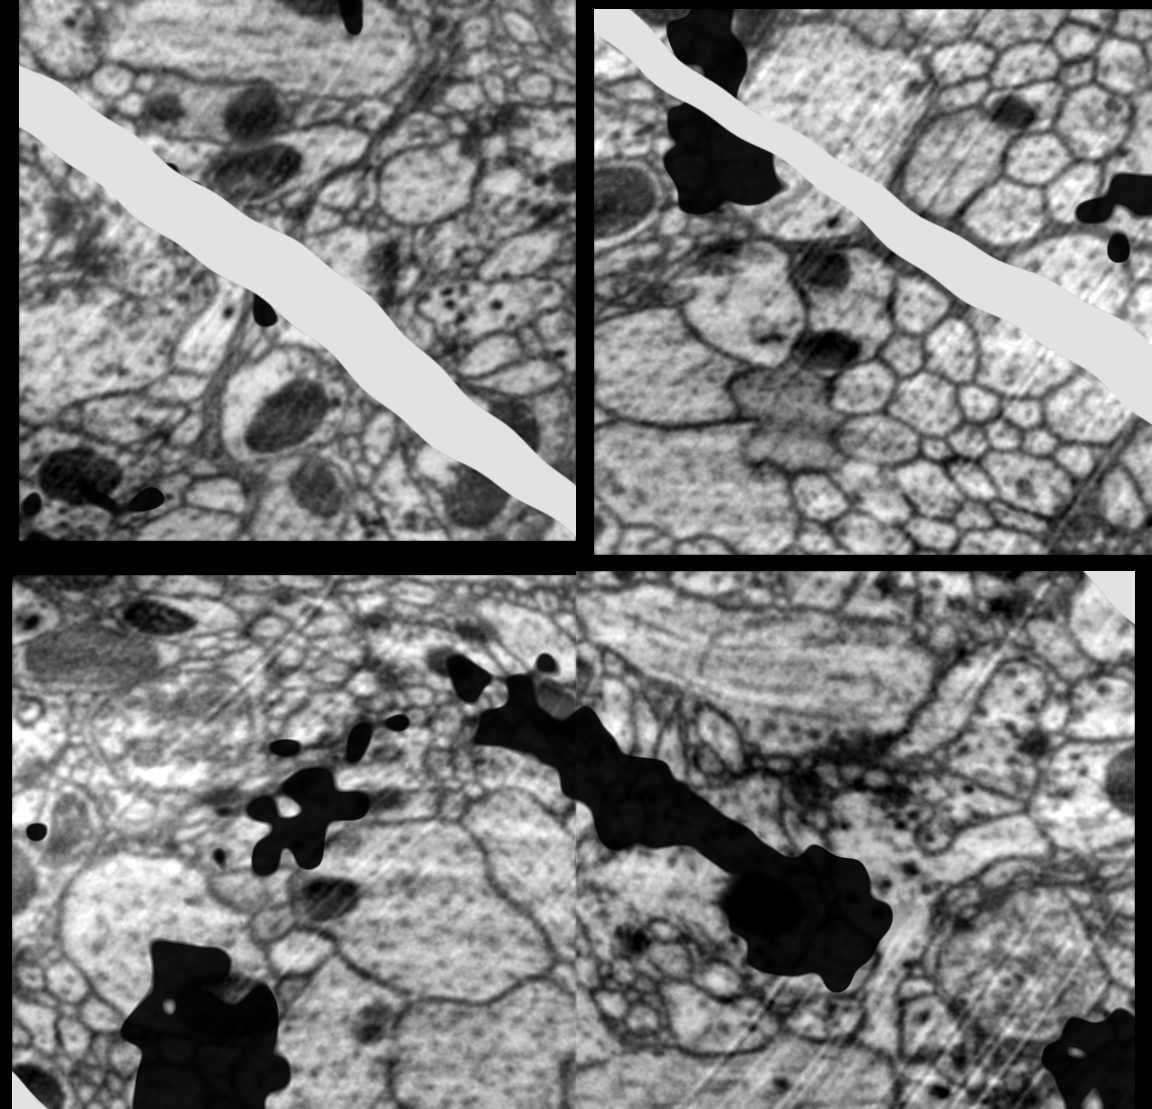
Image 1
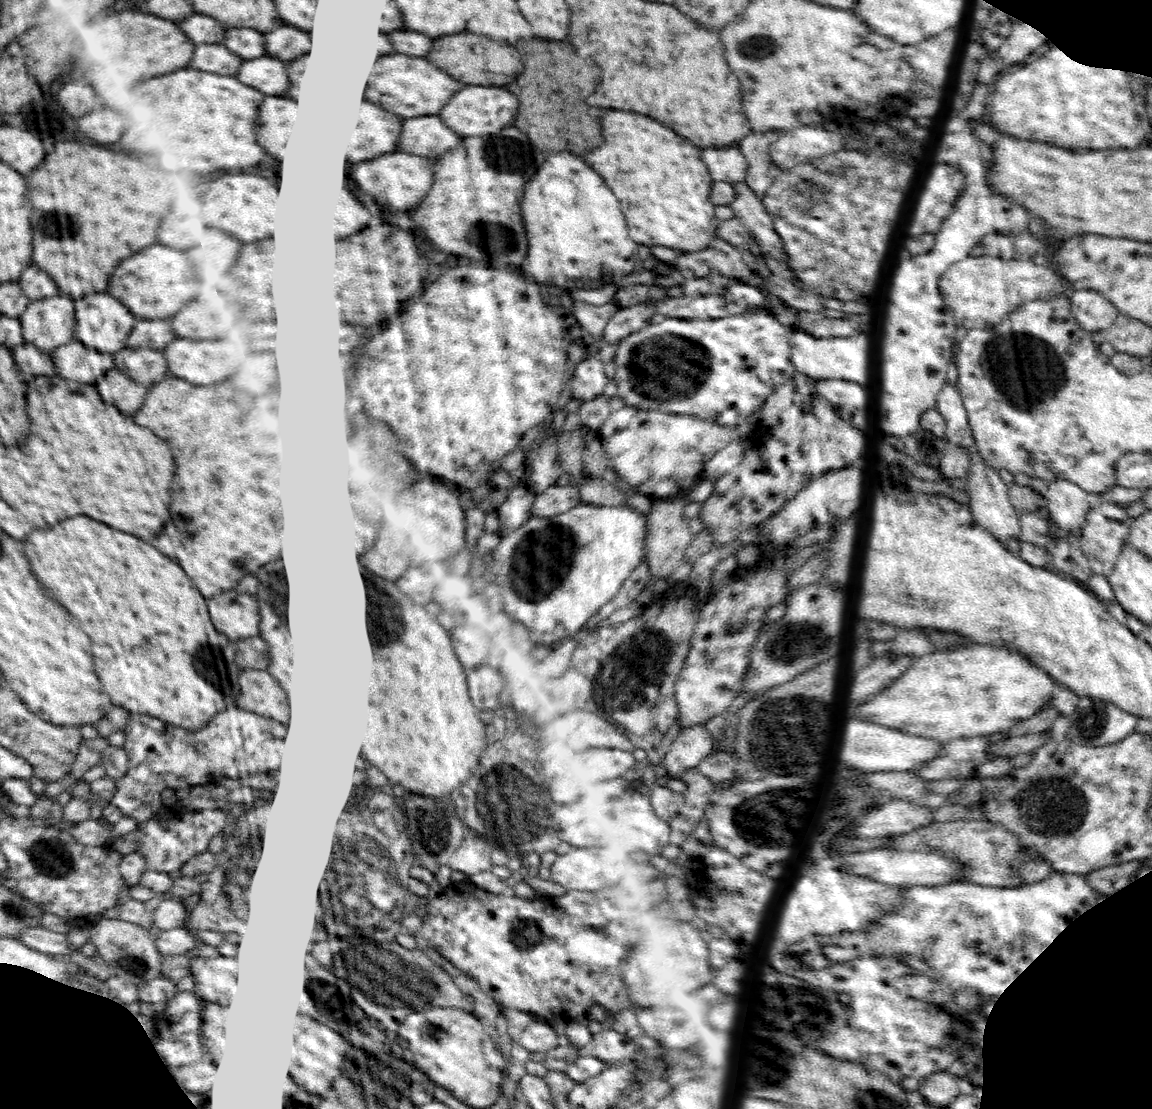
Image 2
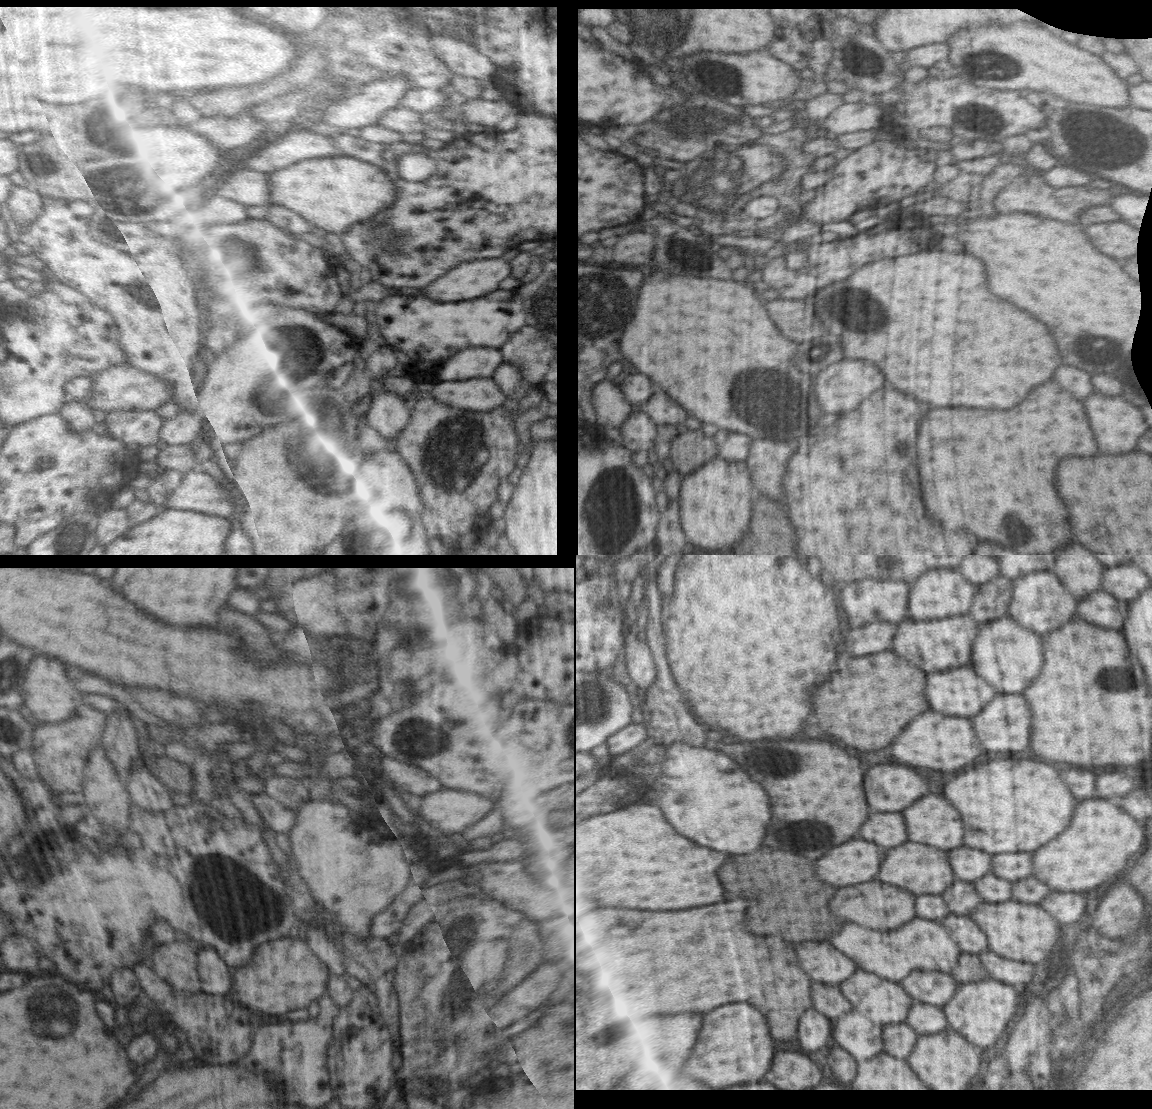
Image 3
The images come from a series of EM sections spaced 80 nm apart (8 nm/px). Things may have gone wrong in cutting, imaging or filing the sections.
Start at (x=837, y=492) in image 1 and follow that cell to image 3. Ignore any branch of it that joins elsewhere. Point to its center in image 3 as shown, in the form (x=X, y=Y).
(x=828, y=965)

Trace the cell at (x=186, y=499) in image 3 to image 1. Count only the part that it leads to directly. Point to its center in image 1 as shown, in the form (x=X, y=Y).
(x=223, y=495)

